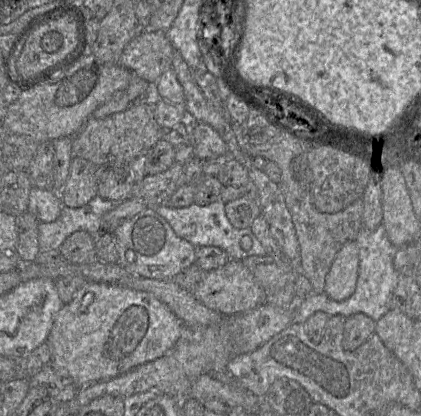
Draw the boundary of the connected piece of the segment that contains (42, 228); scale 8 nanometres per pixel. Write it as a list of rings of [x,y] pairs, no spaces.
[[[96,196],[80,208],[69,208],[62,205],[61,213],[54,222],[39,222],[40,250],[59,250],[64,241],[77,231],[95,235],[101,231],[102,217],[120,203],[121,201],[111,201]]]

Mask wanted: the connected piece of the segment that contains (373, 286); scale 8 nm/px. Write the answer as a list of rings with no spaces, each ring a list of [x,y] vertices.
[[[383,223],[374,230],[362,227],[355,241],[359,248],[359,270],[354,293],[343,301],[335,301],[324,292],[313,293],[303,301],[298,301],[294,308],[293,322],[305,324],[308,318],[318,311],[323,311],[329,316],[341,315],[345,318],[363,313],[377,322],[390,310],[390,299],[401,276],[393,265],[398,247],[390,241]]]

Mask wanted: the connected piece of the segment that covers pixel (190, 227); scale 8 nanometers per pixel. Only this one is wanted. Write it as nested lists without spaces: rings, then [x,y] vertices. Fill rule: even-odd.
[[[216,201],[207,206],[200,206],[196,203],[184,208],[174,208],[168,203],[154,209],[157,214],[163,217],[180,238],[191,243],[195,248],[204,246],[218,247],[227,252],[231,260],[241,261],[250,256],[265,256],[267,252],[250,228],[237,229],[230,223],[225,213],[225,202]],[[247,236],[252,241],[250,249],[241,247],[241,239]]]

